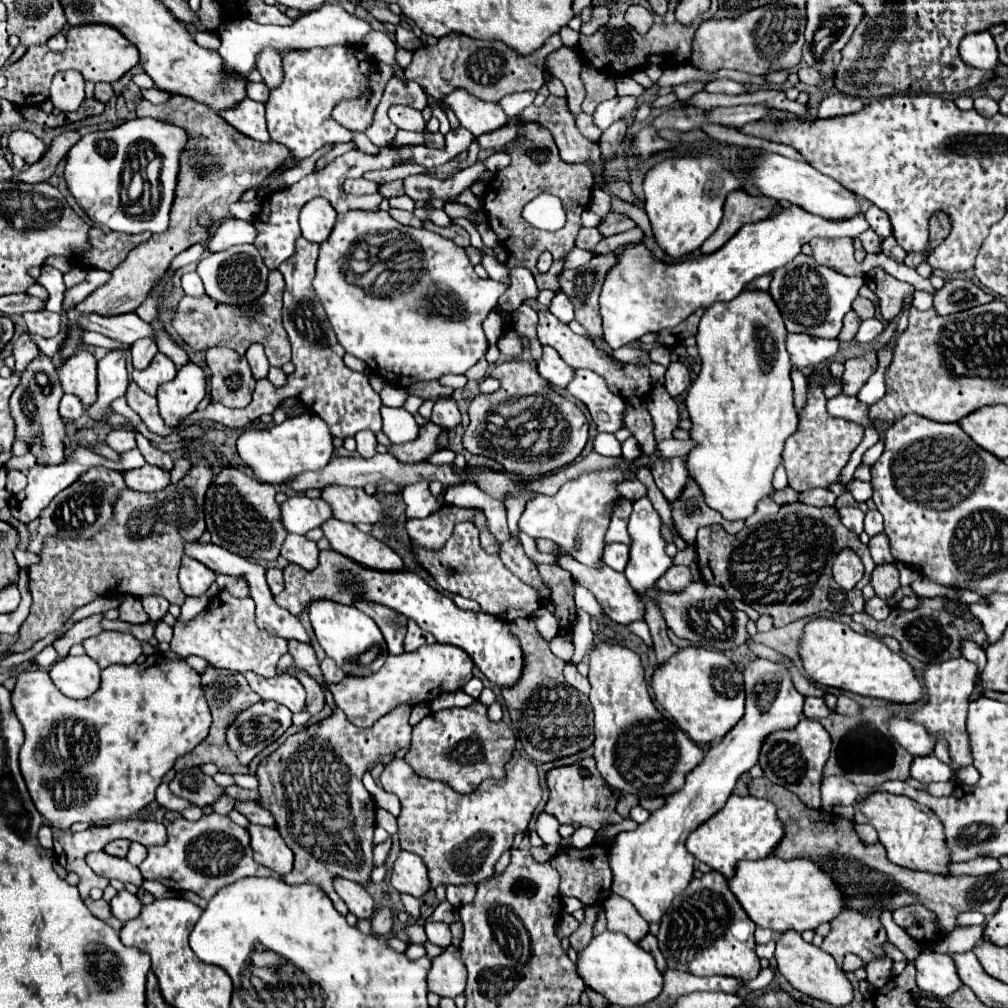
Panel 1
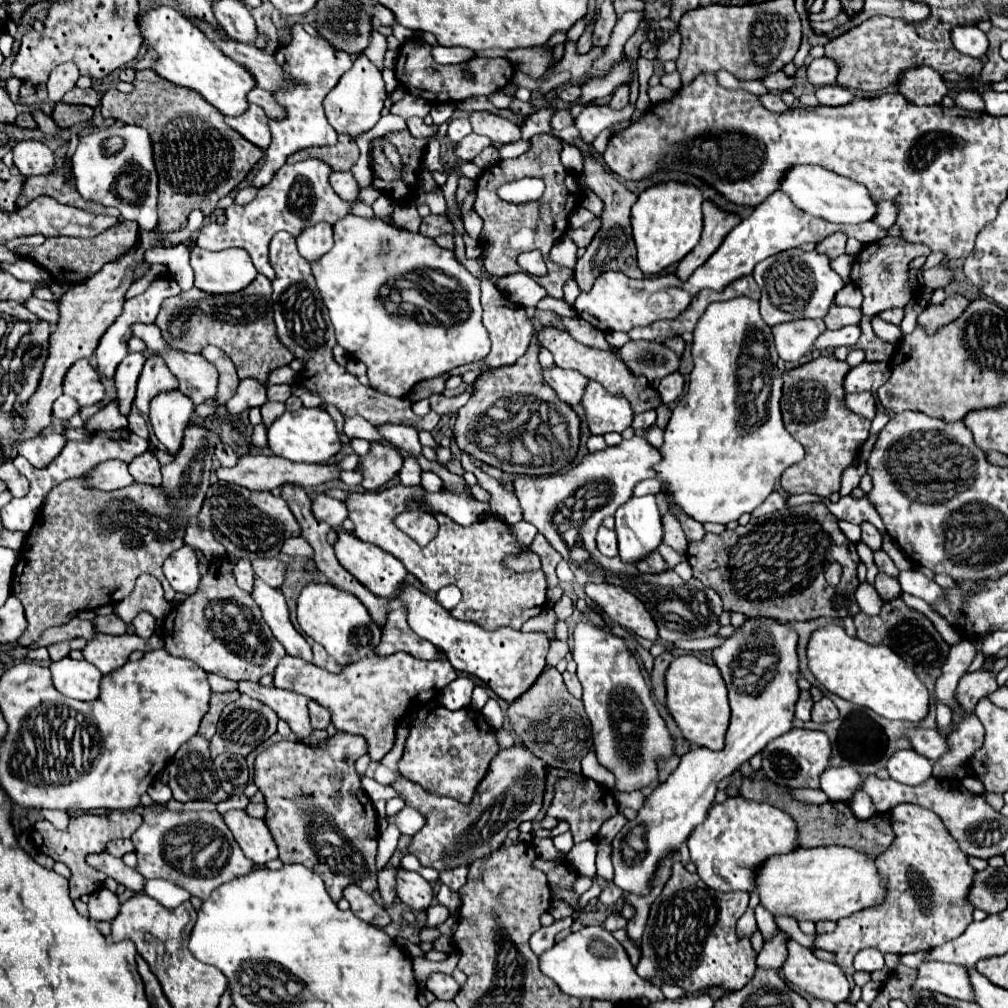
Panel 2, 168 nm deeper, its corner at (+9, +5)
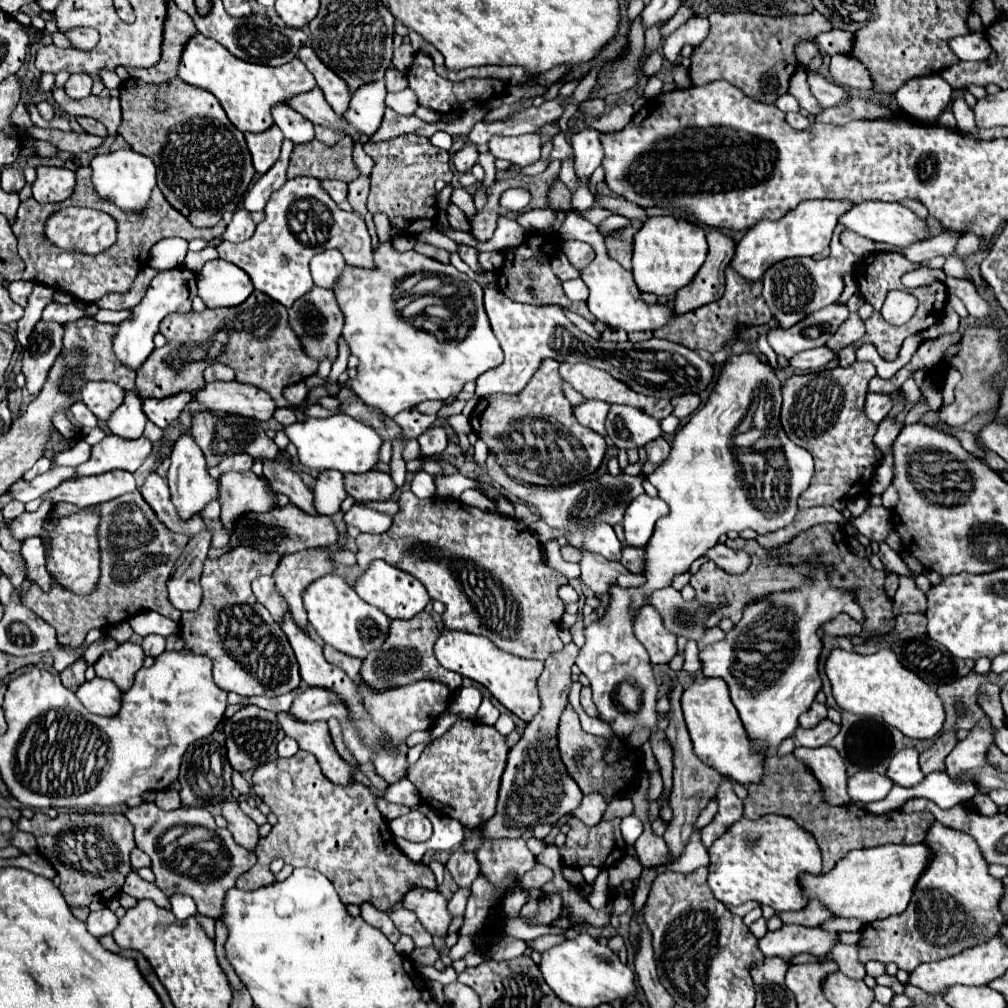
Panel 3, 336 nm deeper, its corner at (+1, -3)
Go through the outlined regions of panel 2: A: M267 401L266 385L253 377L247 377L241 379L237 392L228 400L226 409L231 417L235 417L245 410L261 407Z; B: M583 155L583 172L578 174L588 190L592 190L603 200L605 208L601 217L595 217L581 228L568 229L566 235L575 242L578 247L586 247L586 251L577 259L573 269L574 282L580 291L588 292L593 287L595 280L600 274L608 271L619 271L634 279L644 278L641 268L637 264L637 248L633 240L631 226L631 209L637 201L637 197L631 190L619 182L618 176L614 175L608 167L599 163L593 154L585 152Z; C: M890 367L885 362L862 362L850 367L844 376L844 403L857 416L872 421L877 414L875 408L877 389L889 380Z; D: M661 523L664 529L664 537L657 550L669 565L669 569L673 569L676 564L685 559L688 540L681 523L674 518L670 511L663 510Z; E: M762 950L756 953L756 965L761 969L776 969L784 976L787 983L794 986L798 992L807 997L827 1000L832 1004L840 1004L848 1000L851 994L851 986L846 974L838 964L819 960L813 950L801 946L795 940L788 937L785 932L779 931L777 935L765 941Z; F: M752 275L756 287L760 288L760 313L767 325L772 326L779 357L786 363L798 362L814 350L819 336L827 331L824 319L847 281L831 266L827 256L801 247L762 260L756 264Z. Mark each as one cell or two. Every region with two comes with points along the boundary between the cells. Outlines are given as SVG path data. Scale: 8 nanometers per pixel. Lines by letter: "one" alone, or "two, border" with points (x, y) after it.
A: one
B: two, border (600, 217), (601, 224), (586, 247)
C: two, border (846, 394), (865, 390), (870, 391), (874, 396)
D: two, border (662, 543), (666, 543), (684, 557)
E: two, border (788, 937), (785, 940), (786, 957), (779, 970)
F: two, border (823, 319), (795, 319), (776, 323), (772, 326)

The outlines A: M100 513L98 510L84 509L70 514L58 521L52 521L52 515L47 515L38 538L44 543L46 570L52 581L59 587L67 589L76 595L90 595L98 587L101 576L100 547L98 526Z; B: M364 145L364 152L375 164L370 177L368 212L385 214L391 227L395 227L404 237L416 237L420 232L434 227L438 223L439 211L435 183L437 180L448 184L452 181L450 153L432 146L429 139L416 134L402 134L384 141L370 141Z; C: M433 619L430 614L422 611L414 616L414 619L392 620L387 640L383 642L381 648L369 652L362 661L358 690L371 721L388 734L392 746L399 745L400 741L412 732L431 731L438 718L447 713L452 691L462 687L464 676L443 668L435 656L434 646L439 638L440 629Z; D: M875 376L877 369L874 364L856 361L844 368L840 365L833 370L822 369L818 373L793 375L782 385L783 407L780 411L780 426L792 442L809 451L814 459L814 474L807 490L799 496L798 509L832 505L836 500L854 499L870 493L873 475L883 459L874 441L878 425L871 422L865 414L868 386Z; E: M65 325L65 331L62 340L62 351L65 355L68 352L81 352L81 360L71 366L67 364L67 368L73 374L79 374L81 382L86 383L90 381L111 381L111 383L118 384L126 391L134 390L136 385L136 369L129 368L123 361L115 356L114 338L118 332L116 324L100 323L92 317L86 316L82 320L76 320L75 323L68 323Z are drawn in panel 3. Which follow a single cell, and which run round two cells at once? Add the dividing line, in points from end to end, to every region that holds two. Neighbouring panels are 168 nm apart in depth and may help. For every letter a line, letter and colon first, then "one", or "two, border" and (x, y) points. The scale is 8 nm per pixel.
A: one
B: one
C: two, border (361, 682), (371, 689), (383, 690), (427, 678), (442, 683), (451, 691)
D: one
E: one

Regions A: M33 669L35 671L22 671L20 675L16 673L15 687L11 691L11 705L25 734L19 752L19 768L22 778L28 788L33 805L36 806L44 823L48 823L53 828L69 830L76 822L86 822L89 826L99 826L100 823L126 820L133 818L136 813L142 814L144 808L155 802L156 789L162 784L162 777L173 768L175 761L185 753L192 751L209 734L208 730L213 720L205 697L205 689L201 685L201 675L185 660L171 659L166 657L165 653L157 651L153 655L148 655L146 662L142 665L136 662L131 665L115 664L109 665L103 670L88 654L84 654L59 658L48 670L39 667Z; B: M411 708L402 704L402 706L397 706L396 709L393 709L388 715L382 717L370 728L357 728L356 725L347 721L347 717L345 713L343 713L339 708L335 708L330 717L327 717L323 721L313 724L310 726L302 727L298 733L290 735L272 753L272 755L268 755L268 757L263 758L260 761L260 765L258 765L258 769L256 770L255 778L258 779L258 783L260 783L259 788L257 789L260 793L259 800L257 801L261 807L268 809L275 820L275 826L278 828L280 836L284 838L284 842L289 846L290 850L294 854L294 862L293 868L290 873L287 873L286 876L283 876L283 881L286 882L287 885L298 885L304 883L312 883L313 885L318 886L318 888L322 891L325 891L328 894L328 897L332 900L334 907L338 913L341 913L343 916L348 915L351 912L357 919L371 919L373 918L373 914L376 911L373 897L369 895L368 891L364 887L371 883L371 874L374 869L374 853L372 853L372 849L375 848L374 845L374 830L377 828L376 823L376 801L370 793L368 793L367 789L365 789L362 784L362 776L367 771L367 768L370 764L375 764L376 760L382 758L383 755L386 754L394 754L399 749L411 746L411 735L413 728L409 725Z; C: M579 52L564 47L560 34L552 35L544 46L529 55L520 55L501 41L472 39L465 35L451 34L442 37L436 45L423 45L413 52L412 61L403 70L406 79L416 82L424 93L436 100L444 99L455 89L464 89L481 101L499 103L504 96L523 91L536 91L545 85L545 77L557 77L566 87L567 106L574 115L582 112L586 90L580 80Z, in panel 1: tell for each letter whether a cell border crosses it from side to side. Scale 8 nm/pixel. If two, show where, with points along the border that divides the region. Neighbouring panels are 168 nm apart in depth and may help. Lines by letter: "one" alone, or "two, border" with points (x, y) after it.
A: two, border (48, 669), (53, 684), (68, 697), (77, 699), (90, 696), (99, 687), (103, 670)
B: two, border (363, 887), (358, 882), (339, 876), (332, 881), (333, 889), (349, 911)
C: two, border (563, 46), (552, 51), (545, 58), (544, 68), (546, 74)

